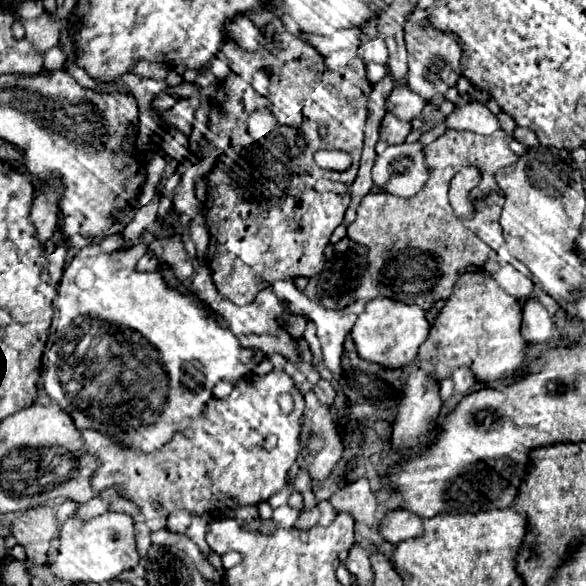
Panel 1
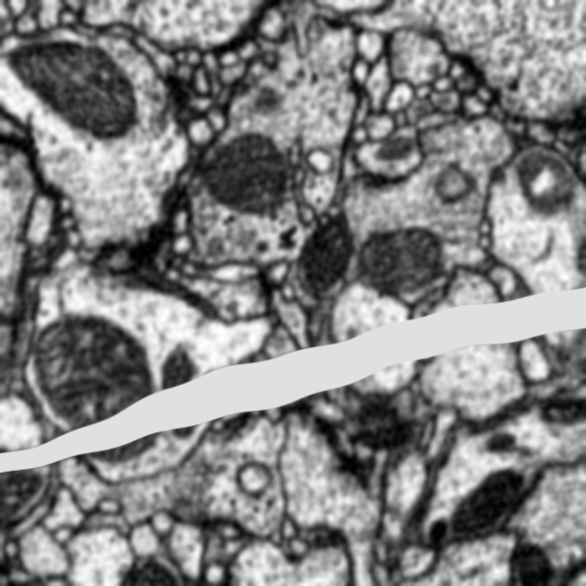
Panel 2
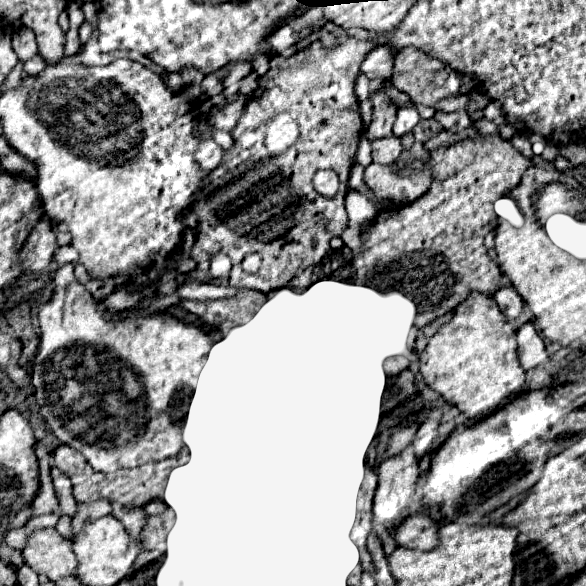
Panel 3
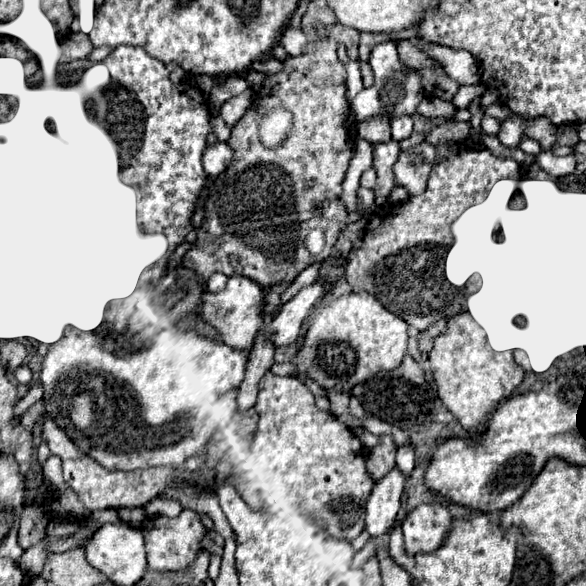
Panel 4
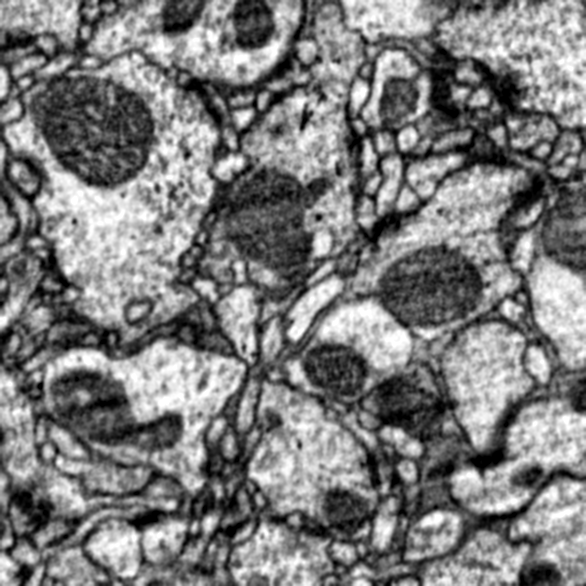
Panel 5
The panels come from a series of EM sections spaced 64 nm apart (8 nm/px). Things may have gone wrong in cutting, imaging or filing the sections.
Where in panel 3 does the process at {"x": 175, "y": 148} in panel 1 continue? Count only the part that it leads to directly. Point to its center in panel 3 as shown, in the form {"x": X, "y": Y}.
{"x": 209, "y": 155}

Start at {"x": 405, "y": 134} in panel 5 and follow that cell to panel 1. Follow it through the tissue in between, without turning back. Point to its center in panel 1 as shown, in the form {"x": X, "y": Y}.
{"x": 404, "y": 104}

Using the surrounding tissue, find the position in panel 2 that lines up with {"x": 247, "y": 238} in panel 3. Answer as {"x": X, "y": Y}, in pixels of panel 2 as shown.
{"x": 242, "y": 217}

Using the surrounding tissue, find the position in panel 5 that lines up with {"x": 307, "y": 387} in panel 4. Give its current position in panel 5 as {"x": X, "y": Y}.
{"x": 312, "y": 393}

